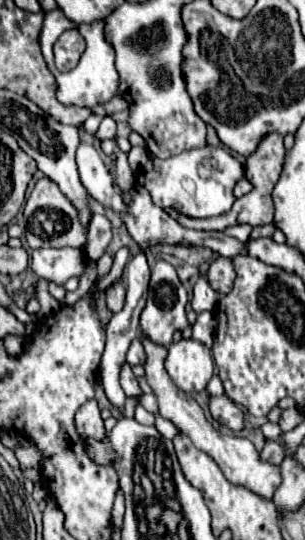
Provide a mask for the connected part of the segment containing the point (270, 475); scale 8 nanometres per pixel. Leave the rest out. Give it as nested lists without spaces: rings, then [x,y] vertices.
[[[141,335],[141,343],[145,347],[145,353],[147,353],[147,361],[145,361],[145,379],[149,383],[149,387],[153,389],[157,401],[159,401],[159,415],[163,419],[169,419],[181,433],[185,433],[193,445],[201,451],[205,451],[207,455],[211,455],[215,459],[215,463],[221,467],[221,471],[225,473],[225,477],[235,483],[235,485],[243,485],[247,489],[251,489],[253,493],[265,497],[265,499],[271,499],[273,493],[277,491],[279,483],[281,483],[281,475],[279,475],[279,467],[277,465],[271,465],[271,463],[263,463],[259,459],[259,453],[257,449],[253,447],[253,443],[245,437],[231,437],[231,435],[223,435],[221,431],[217,431],[205,417],[203,409],[199,407],[199,403],[183,393],[181,389],[175,387],[175,383],[171,381],[171,377],[167,375],[165,367],[163,367],[163,361],[167,357],[167,349],[165,347],[159,347],[157,343],[151,343],[151,339],[143,337]]]

